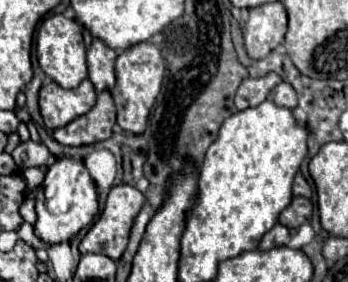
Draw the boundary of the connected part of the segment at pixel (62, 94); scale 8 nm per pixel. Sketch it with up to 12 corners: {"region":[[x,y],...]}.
{"region":[[89,79],[75,89],[47,81],[39,93],[43,121],[59,129],[97,99]]}

